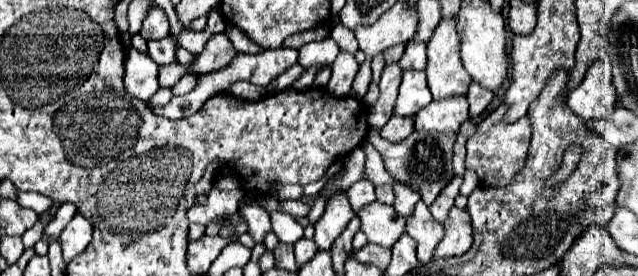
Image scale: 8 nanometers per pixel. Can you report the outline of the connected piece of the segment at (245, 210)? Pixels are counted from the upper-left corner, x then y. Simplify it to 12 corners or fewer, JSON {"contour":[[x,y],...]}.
{"contour":[[259,205],[239,209],[247,233],[263,243],[271,231],[271,217]]}

